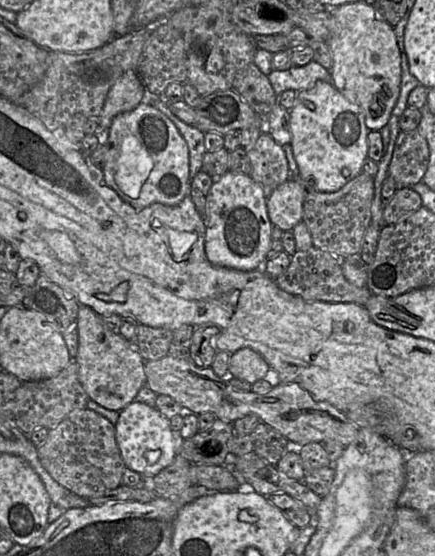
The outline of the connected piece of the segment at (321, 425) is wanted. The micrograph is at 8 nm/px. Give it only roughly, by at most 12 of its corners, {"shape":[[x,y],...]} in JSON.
{"shape":[[167,355],[145,361],[146,385],[198,415],[249,414],[293,446],[348,446],[361,428],[297,383],[237,391],[210,368]]}

